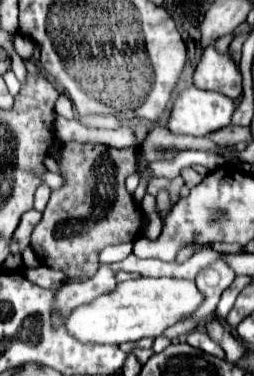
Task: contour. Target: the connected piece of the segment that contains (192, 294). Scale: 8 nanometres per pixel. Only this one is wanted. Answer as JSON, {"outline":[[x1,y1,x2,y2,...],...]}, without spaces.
{"outline":[[137,278,119,282,111,294,101,294,99,298,77,306,67,316,67,332,83,344,121,344,135,342,141,338,157,338,165,328,193,314,203,302,201,292,193,280,177,278]]}

